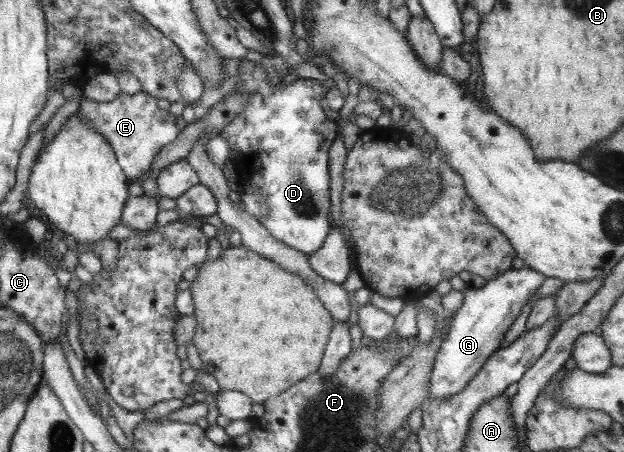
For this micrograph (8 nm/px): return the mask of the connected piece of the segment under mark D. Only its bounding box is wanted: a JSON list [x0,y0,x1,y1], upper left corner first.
[219,60,336,256]

